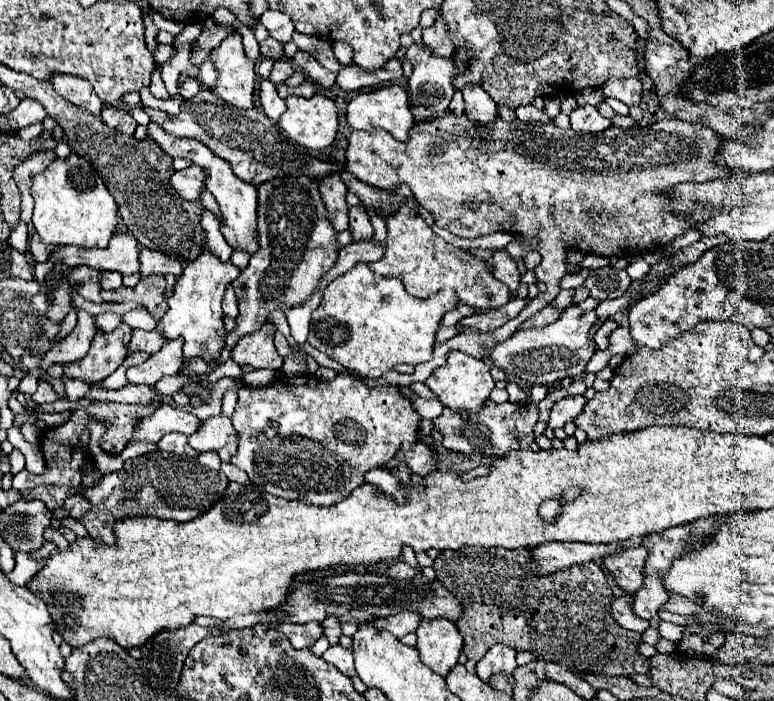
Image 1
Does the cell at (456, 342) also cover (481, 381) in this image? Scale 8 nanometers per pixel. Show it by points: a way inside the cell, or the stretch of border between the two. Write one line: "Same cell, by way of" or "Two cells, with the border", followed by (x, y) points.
Two cells, with the border (425, 382), (437, 367), (443, 366), (446, 363), (451, 351), (463, 351), (463, 353), (468, 353), (477, 359), (487, 361)

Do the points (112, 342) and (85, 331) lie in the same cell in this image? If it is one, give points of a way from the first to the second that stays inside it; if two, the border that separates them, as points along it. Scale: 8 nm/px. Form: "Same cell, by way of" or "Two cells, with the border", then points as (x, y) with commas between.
Two cells, with the border (63, 366), (72, 363), (73, 361), (78, 361), (79, 359), (82, 359), (85, 355), (87, 355), (91, 343), (95, 338), (95, 335), (99, 332)

